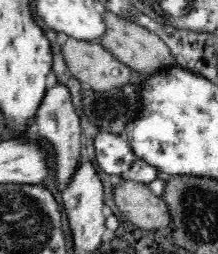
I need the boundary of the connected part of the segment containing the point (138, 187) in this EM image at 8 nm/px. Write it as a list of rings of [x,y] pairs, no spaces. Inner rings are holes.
[[[124,180],[114,185],[114,201],[130,223],[145,230],[157,230],[170,224],[168,204],[156,196],[148,185]]]

